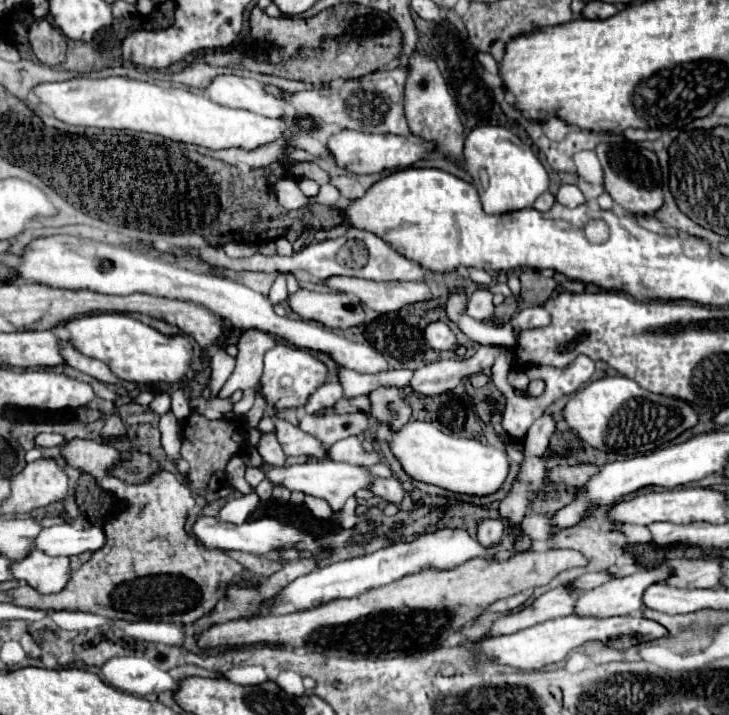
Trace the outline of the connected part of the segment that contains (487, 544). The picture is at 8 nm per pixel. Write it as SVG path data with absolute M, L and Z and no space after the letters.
M484 520L478 526L478 540L484 548L492 548L500 542L504 530L506 530L504 520Z

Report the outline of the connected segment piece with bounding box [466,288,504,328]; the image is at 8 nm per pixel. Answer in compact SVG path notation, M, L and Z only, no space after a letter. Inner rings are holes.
M486 288L476 290L470 298L468 298L468 306L466 306L466 314L478 322L484 320L492 320L494 326L504 326L504 322L500 318L494 316L494 304L492 304L492 294Z

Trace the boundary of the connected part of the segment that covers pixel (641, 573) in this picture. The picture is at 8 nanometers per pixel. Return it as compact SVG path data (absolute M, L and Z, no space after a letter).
M658 566L652 570L640 568L632 576L610 580L590 592L580 594L574 604L574 616L610 618L610 616L628 616L632 612L638 612L642 608L640 600L644 588L648 588L648 584L662 582L668 576L670 576L668 568Z

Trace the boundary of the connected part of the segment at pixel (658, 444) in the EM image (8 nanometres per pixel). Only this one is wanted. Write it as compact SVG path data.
M626 376L600 378L580 388L566 402L562 416L582 442L618 456L638 456L662 448L698 422L698 414L688 402L648 392Z

